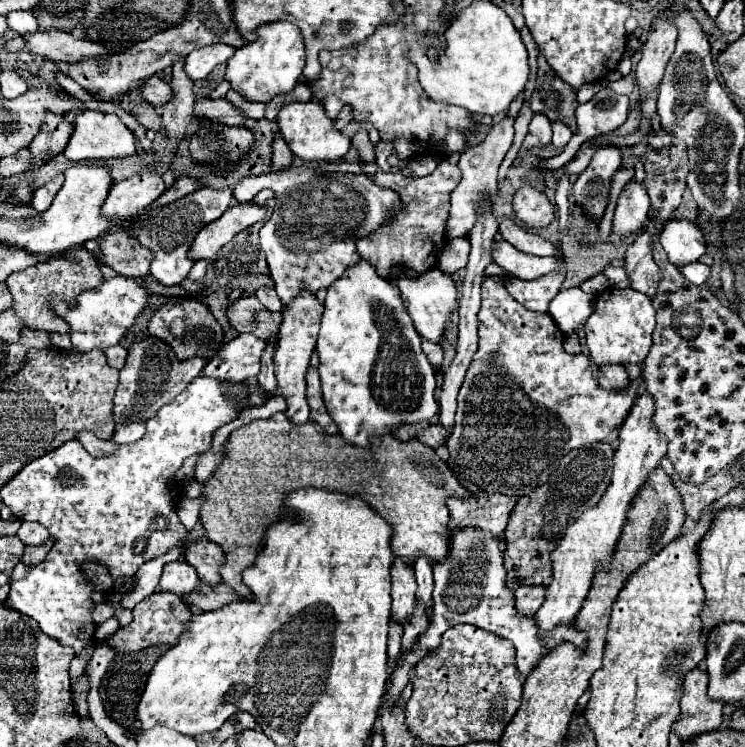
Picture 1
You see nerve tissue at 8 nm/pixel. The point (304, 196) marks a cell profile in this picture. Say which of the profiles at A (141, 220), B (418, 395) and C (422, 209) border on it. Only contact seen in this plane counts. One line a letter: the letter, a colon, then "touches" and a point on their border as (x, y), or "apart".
A: touches (232, 195)
B: touches (343, 273)
C: touches (387, 215)

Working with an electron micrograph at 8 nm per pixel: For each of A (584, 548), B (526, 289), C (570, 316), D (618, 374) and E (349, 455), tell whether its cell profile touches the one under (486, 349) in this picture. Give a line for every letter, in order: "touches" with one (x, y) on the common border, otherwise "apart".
A: touches (630, 408)
B: touches (520, 302)
C: touches (555, 323)
D: touches (612, 389)
E: touches (455, 477)

